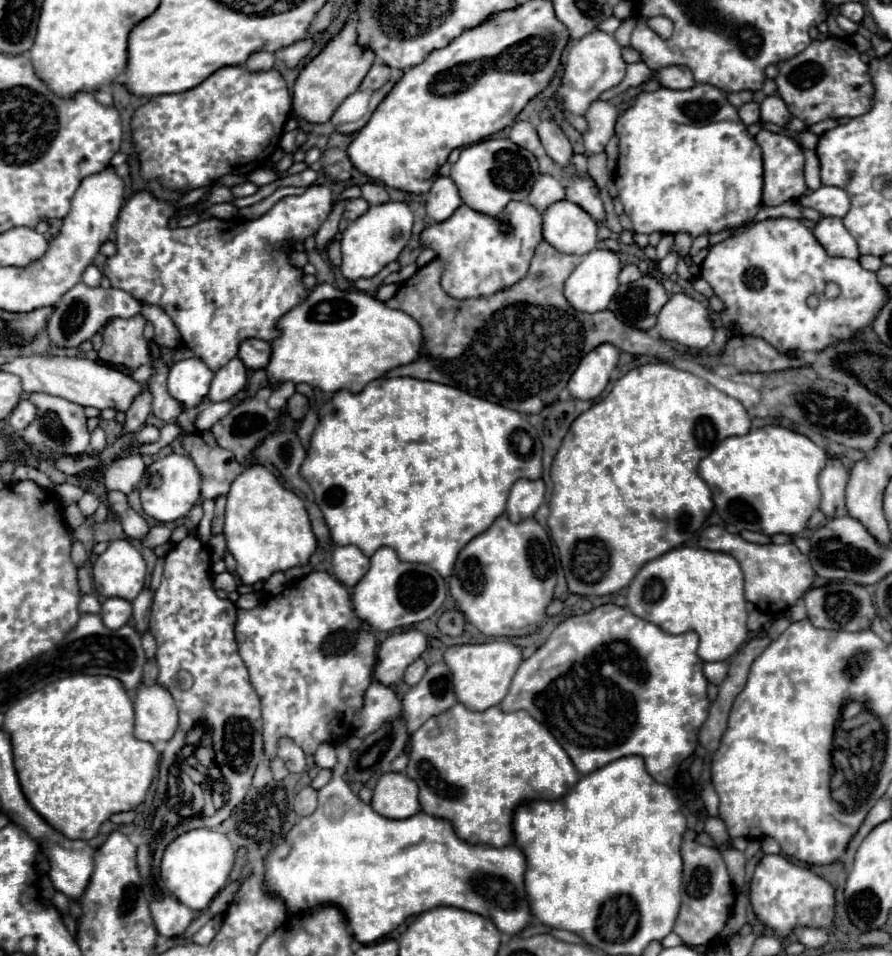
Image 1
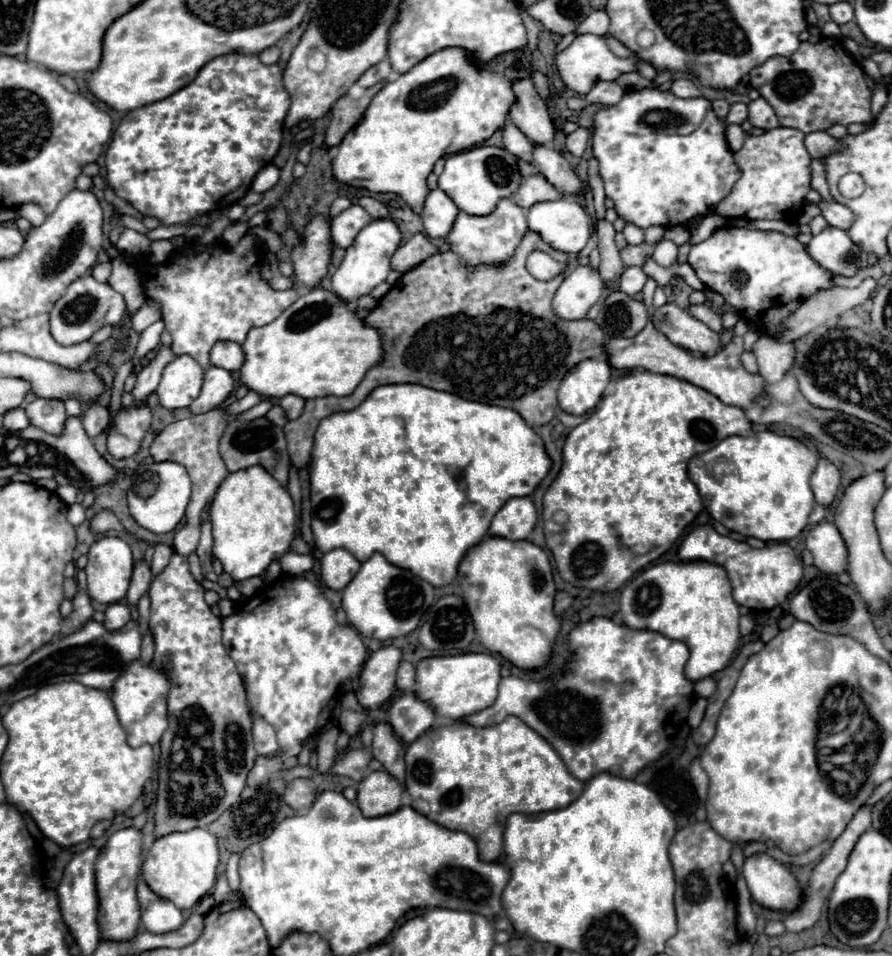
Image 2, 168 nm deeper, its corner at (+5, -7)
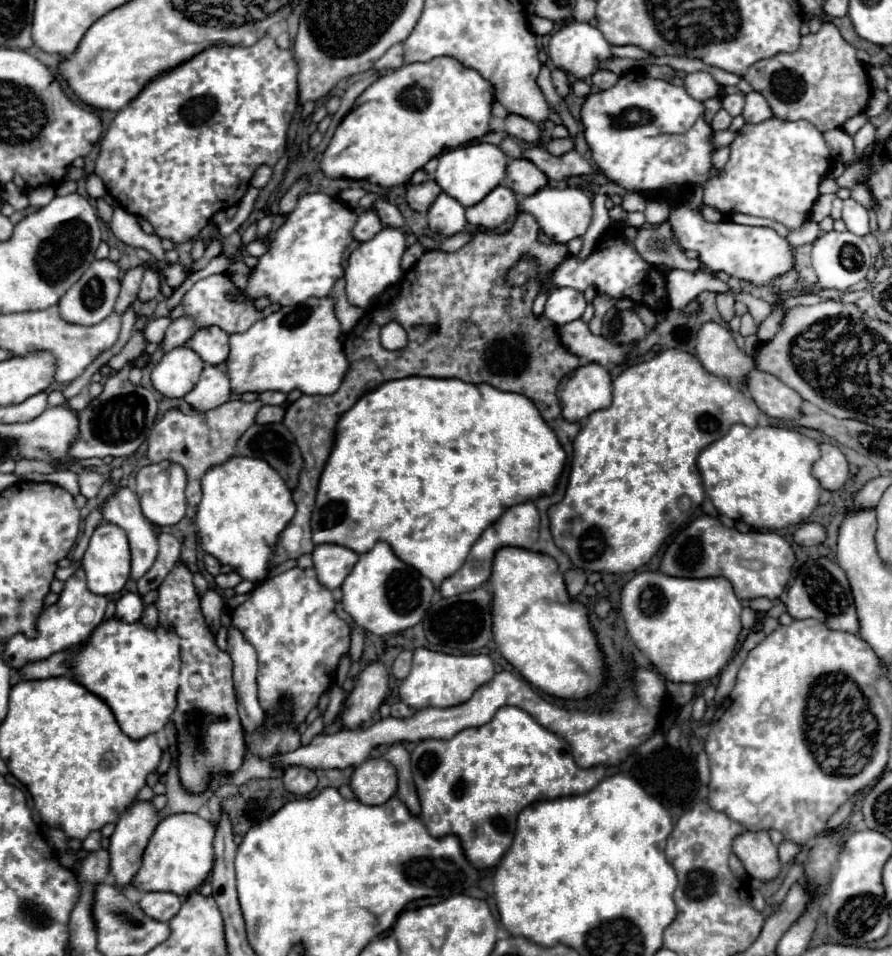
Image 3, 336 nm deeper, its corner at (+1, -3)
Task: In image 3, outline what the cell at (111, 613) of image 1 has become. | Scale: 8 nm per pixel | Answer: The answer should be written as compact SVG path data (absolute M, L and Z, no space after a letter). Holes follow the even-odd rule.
M127 592L117 600L117 612L115 618L123 620L123 622L137 622L143 614L143 602L139 594Z

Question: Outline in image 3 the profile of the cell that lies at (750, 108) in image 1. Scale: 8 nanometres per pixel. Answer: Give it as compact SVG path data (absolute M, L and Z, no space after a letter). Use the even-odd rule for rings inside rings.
M737 92L737 94L727 94L727 96L723 96L721 104L723 104L723 108L725 108L731 116L739 116L739 114L743 112L743 106L745 106L745 96L743 96L741 92Z

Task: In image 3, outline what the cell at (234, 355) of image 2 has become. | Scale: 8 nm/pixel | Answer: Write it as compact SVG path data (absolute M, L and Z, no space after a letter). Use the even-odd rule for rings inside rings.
M217 326L197 330L189 342L191 350L195 350L205 364L223 364L229 356L229 334Z

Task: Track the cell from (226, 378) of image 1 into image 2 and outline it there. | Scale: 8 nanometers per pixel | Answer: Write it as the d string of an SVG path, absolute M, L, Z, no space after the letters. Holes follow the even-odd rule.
M211 366L209 370L205 370L205 380L203 380L201 394L191 402L189 410L193 414L209 412L209 410L221 406L227 400L227 396L231 394L231 390L233 390L231 374L223 368Z

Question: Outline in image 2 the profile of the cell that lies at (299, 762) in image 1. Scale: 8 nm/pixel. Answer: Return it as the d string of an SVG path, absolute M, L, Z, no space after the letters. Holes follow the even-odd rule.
M253 714L253 742L257 754L261 756L273 756L279 752L275 730L261 716L255 714Z

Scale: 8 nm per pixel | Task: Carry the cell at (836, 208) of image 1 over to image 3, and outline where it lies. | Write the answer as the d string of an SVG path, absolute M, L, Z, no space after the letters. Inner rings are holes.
M853 198L843 202L843 216L841 216L841 220L845 222L849 232L853 232L857 236L869 234L869 212L859 202L855 202Z

